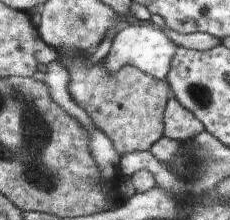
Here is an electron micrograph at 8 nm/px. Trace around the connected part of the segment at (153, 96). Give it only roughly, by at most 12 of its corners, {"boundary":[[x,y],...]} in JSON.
{"boundary":[[57,51],[70,93],[120,157],[164,135],[171,88],[133,66]]}

